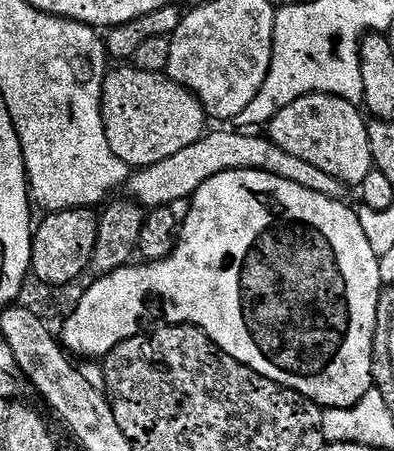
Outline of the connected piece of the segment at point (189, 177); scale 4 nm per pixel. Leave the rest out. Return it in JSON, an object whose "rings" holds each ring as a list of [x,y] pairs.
{"rings":[[[241,131],[234,133],[207,132],[192,147],[184,147],[184,151],[176,151],[168,159],[160,163],[152,163],[141,171],[129,174],[129,200],[138,202],[147,210],[177,206],[177,201],[185,202],[193,197],[194,192],[208,179],[233,169],[251,169],[252,171],[268,171],[272,175],[280,175],[280,179],[288,179],[292,183],[300,183],[300,187],[308,187],[308,191],[316,191],[316,195],[328,195],[334,200],[345,200],[348,187],[342,181],[320,167],[312,167],[312,163],[304,163],[304,159],[296,159],[296,155],[288,155],[269,136],[244,135]]]}

